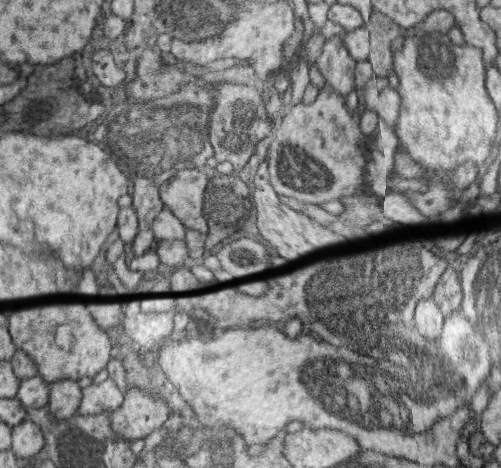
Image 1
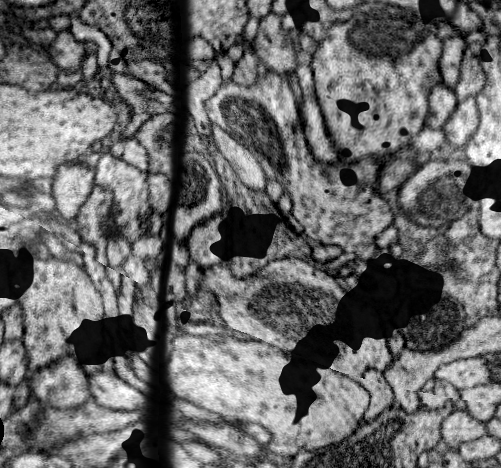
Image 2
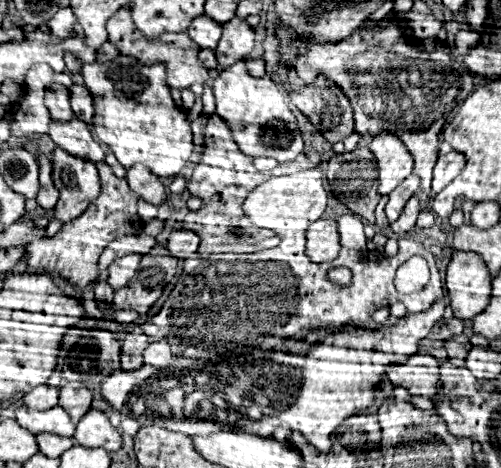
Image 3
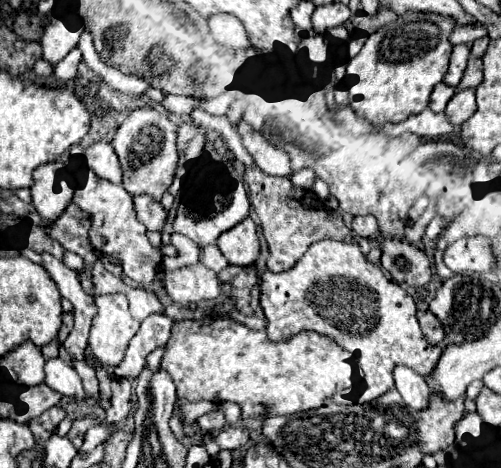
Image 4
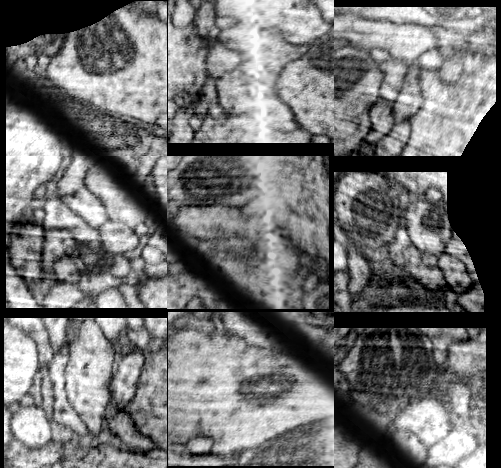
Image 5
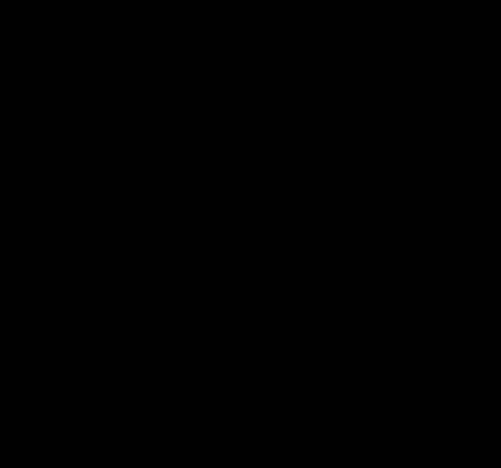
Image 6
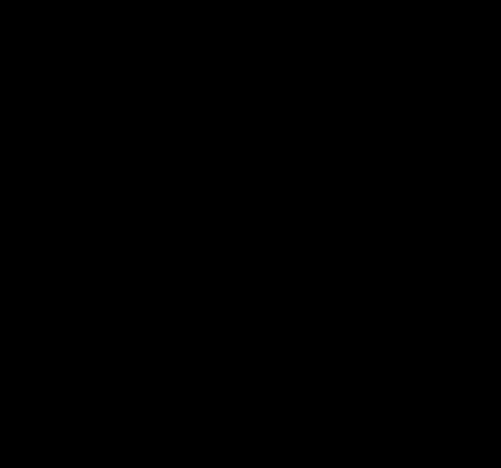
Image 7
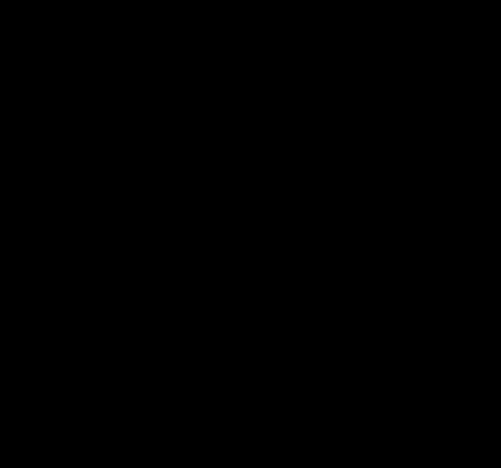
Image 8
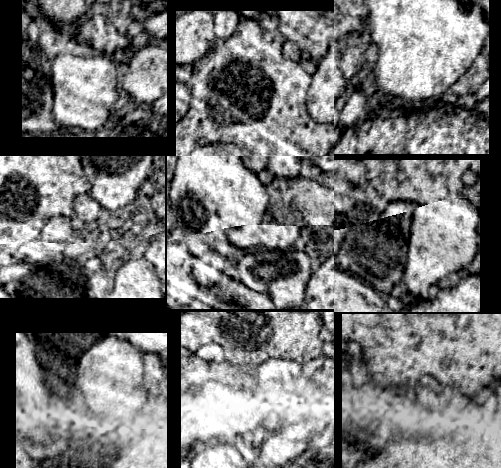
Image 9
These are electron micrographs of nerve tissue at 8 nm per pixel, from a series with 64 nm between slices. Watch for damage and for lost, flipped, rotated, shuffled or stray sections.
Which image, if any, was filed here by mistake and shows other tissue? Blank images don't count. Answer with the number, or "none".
9

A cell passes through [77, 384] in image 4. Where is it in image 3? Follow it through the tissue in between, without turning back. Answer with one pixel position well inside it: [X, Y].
[486, 364]

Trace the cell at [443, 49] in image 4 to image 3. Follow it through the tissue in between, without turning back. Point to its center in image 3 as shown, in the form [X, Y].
[133, 117]

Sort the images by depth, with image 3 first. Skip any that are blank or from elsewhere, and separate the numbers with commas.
3, 1, 5, 2, 4

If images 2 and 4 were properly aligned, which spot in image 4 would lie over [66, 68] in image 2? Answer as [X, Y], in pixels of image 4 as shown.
[49, 48]

